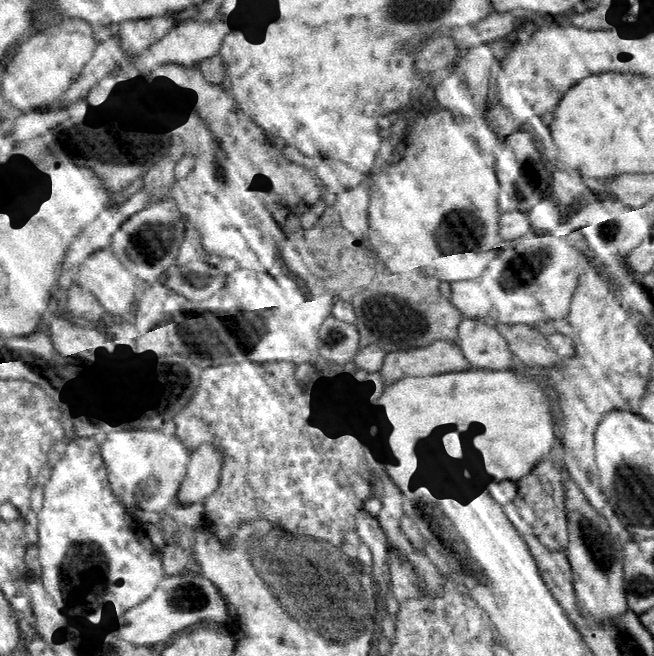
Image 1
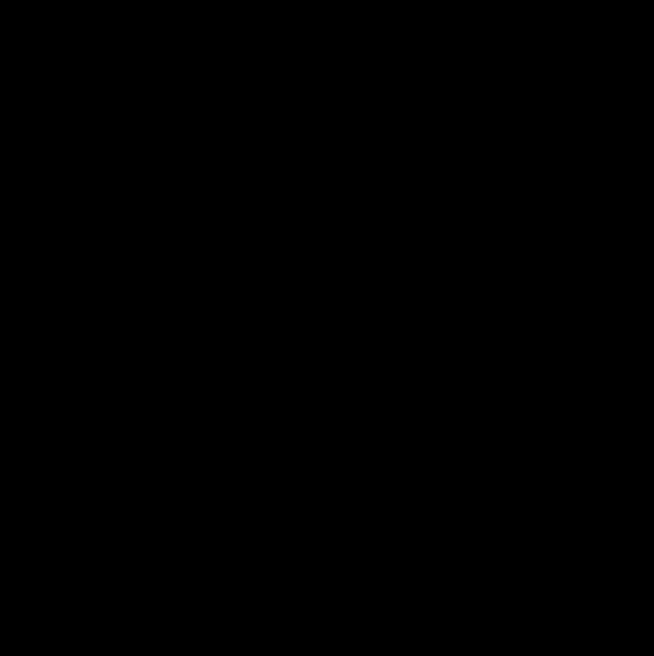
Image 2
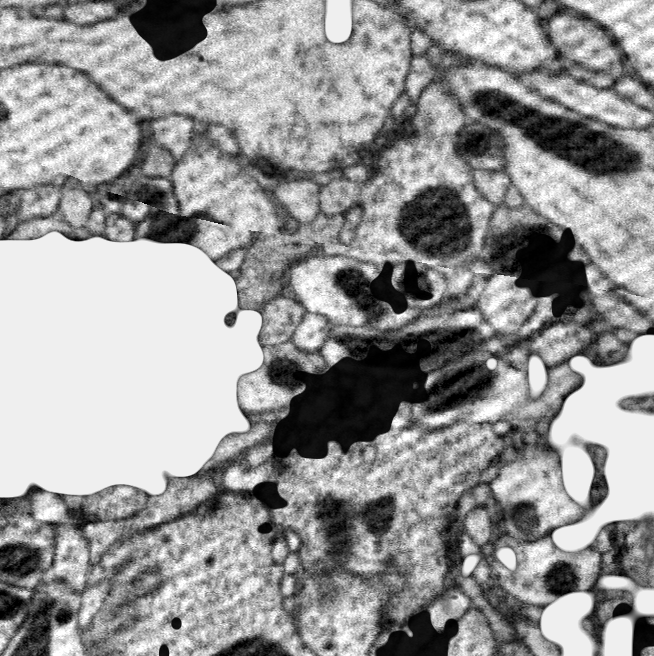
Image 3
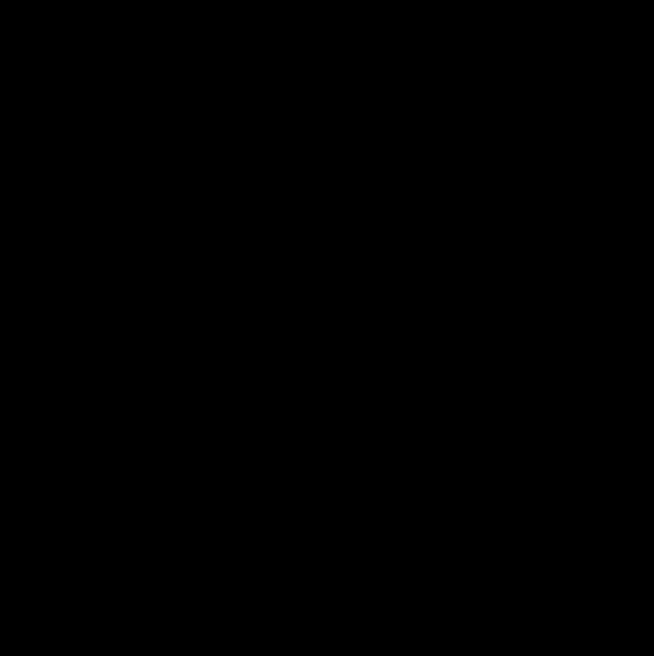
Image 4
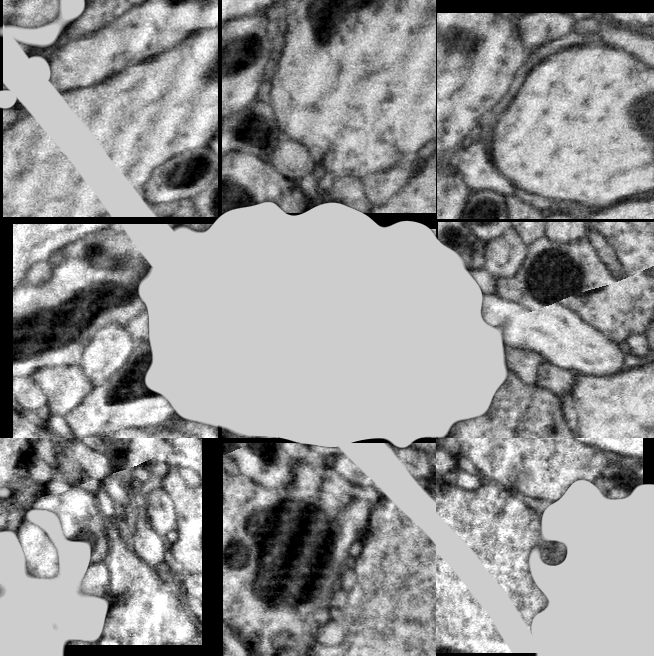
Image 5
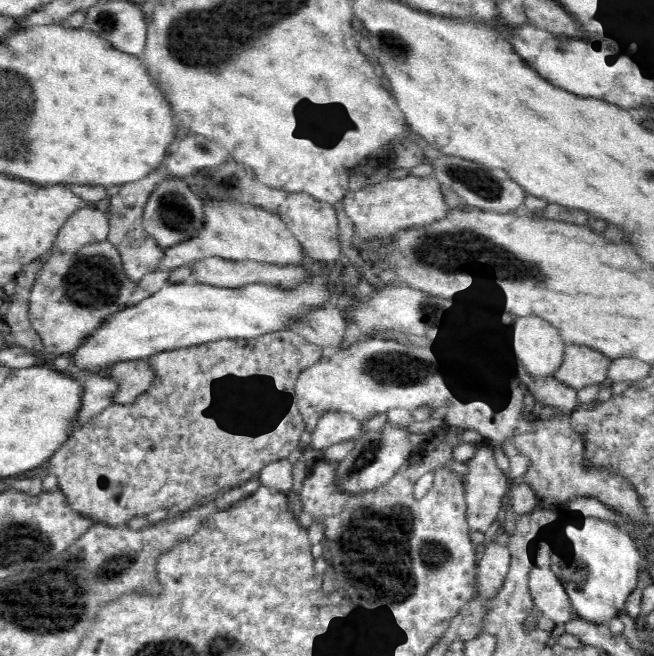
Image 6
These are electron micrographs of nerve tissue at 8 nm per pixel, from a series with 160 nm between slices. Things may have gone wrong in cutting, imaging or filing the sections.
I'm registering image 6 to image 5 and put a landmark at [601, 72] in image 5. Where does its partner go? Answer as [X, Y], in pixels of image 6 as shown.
[46, 61]

